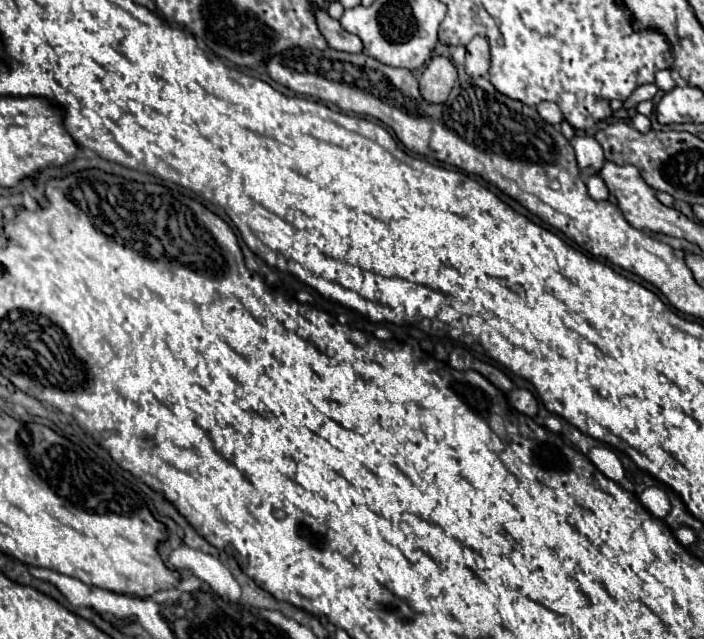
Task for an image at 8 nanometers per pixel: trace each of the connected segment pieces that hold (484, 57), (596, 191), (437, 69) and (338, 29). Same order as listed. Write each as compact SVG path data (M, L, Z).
M473 37L471 43L467 45L467 61L465 61L465 71L471 77L485 77L489 71L489 43L485 37Z
M591 175L587 179L587 189L589 189L589 195L595 199L595 201L605 201L609 197L609 189L605 185L605 181L599 177L599 175Z
M433 57L419 77L419 91L427 103L443 103L457 81L457 69L447 57Z
M313 9L315 17L317 17L317 25L319 25L319 31L323 33L323 37L327 39L329 47L331 49L337 49L337 51L345 51L345 53L361 53L363 51L363 43L359 41L359 37L347 33L339 21L331 19L327 11L319 11L319 9Z

